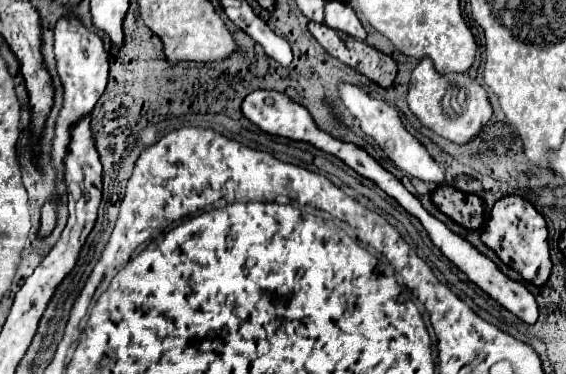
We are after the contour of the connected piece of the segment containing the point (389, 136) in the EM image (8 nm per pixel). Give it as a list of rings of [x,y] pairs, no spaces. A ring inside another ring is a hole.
[[[347,83],[339,85],[339,95],[343,97],[343,105],[349,109],[349,113],[359,119],[359,129],[373,137],[375,143],[383,149],[383,153],[403,171],[407,171],[411,177],[429,183],[429,185],[443,185],[445,183],[445,175],[441,171],[441,167],[433,161],[433,157],[427,153],[427,149],[405,129],[405,125],[401,123],[399,111],[395,107],[389,107],[385,101],[381,99],[373,99],[367,93],[363,93],[359,87],[351,87]]]

